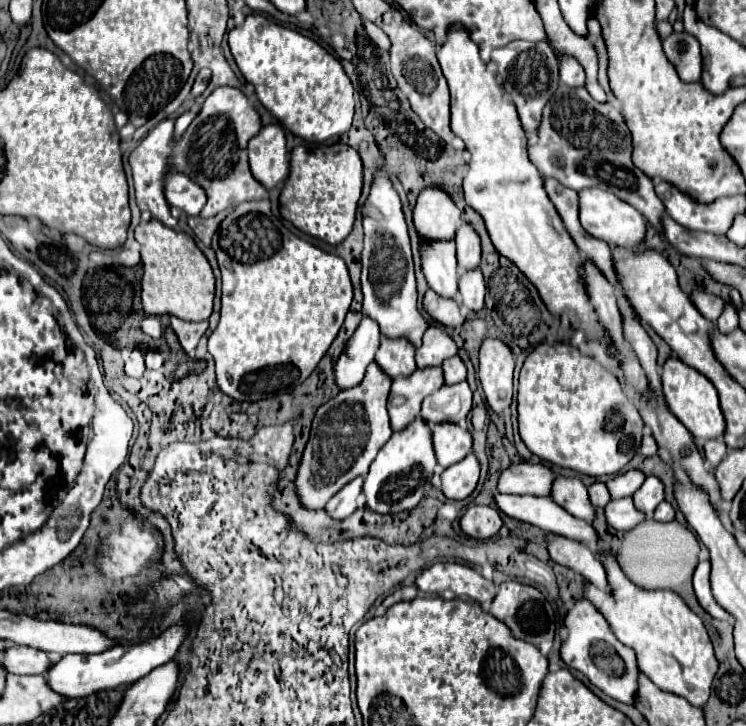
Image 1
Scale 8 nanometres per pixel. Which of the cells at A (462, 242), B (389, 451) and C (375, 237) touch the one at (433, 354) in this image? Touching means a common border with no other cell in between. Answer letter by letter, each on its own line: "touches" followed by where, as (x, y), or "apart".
A: apart
B: apart
C: touches (421, 338)

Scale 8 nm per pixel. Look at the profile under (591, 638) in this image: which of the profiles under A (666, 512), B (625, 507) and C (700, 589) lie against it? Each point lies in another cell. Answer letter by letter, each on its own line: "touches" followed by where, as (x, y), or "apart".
A: apart
B: apart
C: apart

